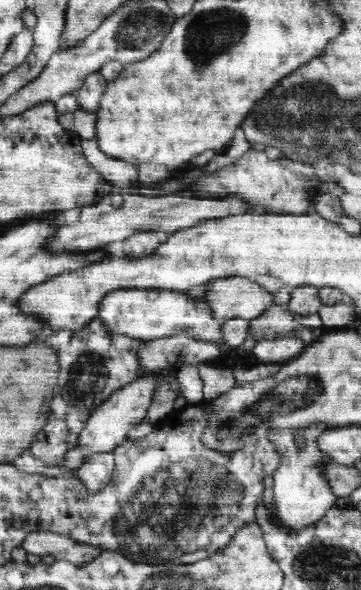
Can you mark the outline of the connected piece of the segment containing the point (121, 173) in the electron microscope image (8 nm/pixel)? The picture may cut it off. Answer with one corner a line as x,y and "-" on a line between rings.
96,137
89,140
81,140
81,145
87,161
113,186
121,189
129,189
137,194
139,187
139,171
135,165
117,161
114,157
105,155
98,146

